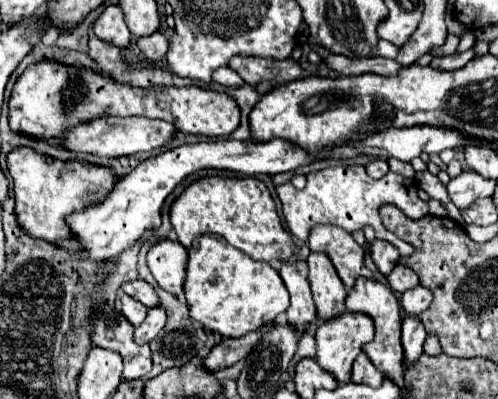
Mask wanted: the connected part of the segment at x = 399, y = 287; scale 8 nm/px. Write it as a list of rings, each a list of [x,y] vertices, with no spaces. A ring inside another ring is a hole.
[[[397,264],[397,266],[393,268],[393,272],[389,274],[387,282],[389,282],[389,286],[391,286],[393,292],[403,294],[403,292],[415,288],[415,286],[419,284],[419,278],[415,276],[415,272],[413,272],[411,268],[407,268],[407,266],[399,266],[399,264]]]

